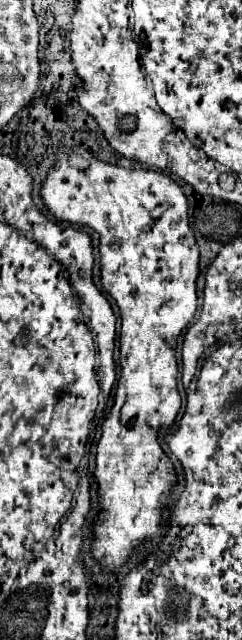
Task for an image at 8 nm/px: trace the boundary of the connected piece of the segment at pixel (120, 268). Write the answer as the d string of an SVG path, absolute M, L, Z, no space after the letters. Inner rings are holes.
M59 150L57 162L49 172L41 196L53 216L59 220L81 224L101 234L101 282L103 288L117 300L121 310L121 336L119 336L119 364L121 376L115 390L115 402L109 410L97 444L97 468L95 478L99 484L99 498L103 510L93 526L95 542L91 556L105 568L115 570L123 566L133 548L149 538L163 536L161 512L175 482L175 470L167 454L157 444L157 432L161 426L171 426L179 408L181 396L177 392L177 360L175 344L181 330L193 320L197 310L195 280L199 274L199 248L189 228L189 204L181 188L165 174L153 170L127 170L105 164L89 150ZM163 206L163 214L153 218L153 210Z

